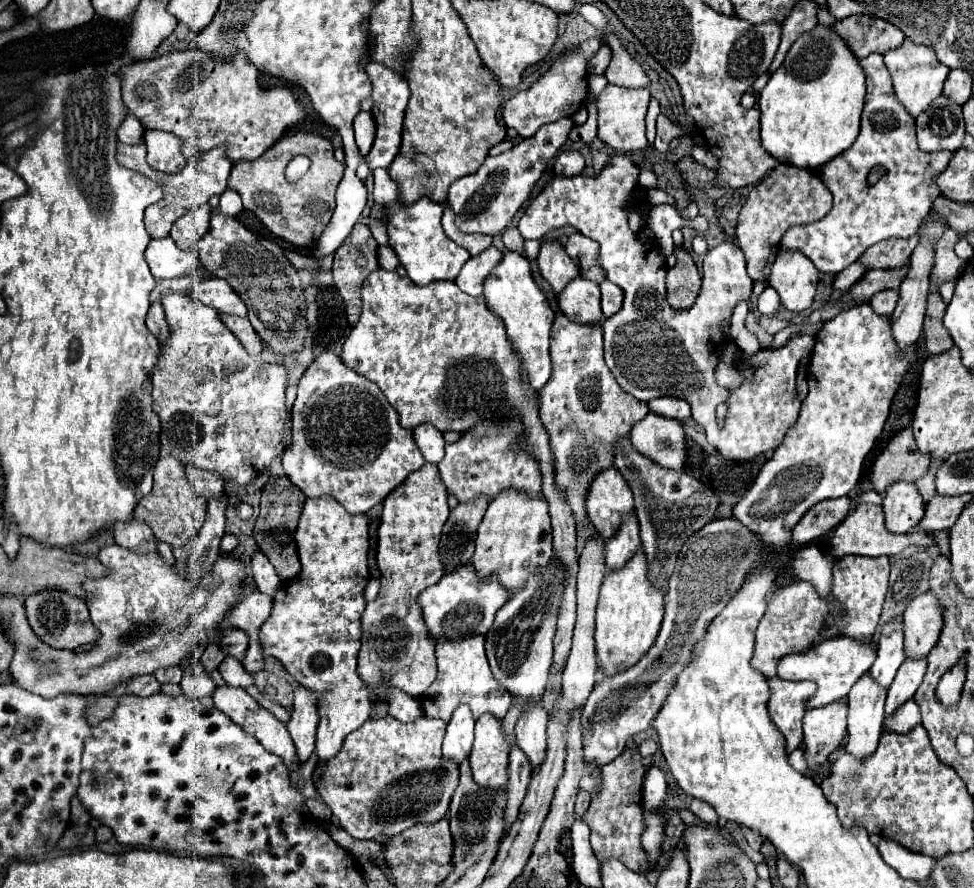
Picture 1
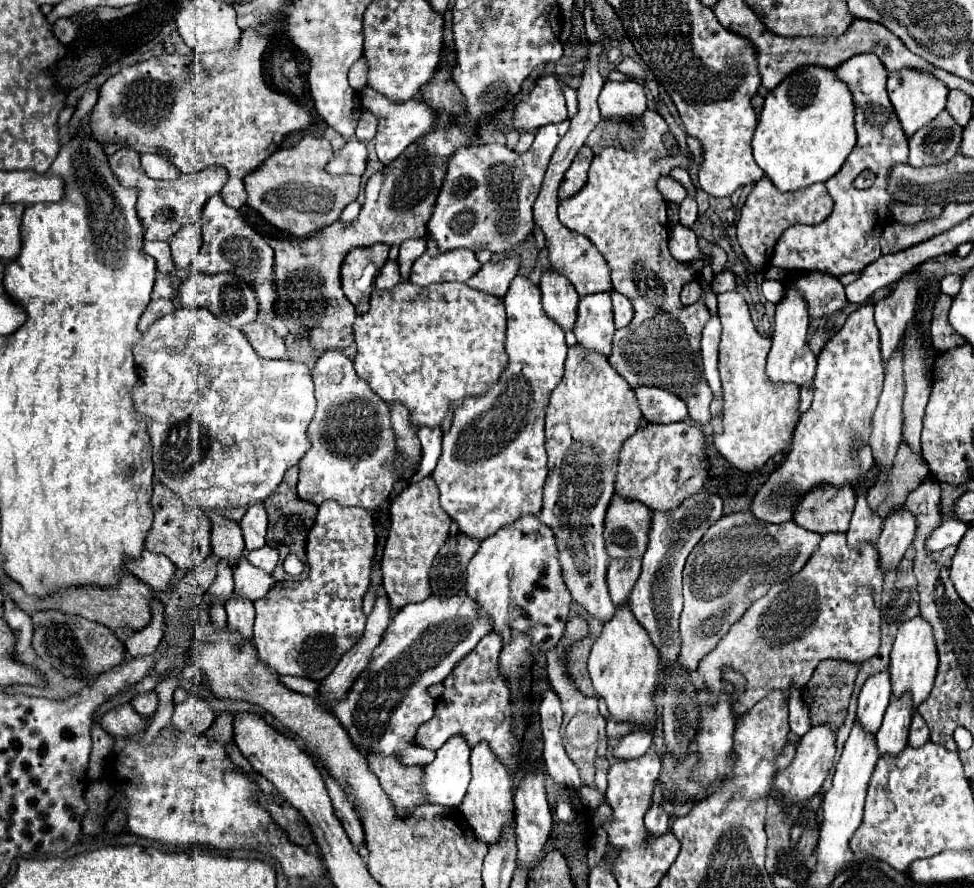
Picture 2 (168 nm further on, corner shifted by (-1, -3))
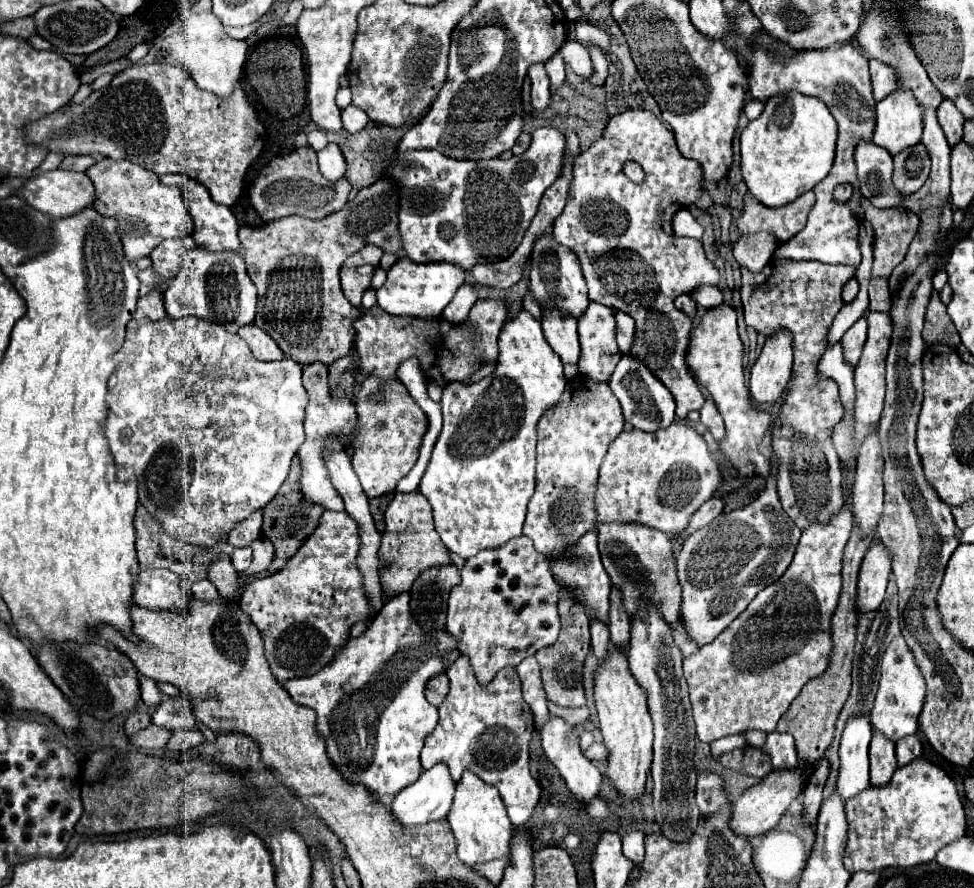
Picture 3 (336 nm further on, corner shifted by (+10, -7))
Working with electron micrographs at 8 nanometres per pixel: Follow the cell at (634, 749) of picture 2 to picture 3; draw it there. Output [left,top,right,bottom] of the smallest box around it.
[586,742,606,762]

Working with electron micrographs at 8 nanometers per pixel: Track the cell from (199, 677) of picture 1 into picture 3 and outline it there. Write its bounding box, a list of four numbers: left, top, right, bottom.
[168,730,204,752]

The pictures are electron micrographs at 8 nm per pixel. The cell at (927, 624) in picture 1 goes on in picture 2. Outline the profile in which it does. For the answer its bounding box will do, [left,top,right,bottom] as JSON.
[891,616,937,708]

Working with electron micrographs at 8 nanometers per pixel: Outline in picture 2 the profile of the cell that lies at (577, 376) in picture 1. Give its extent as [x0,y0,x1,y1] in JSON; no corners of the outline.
[539,344,643,622]

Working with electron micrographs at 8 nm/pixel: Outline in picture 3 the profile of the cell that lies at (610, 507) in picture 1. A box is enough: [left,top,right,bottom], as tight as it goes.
[596,524,700,658]

